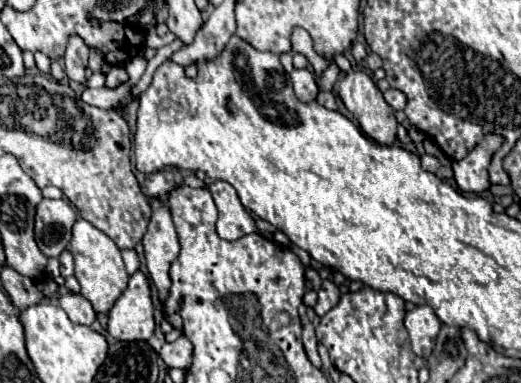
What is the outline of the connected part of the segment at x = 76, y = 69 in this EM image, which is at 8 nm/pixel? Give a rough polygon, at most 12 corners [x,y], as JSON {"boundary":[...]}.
{"boundary":[[72,36],[64,56],[68,78],[84,84],[88,46]]}

